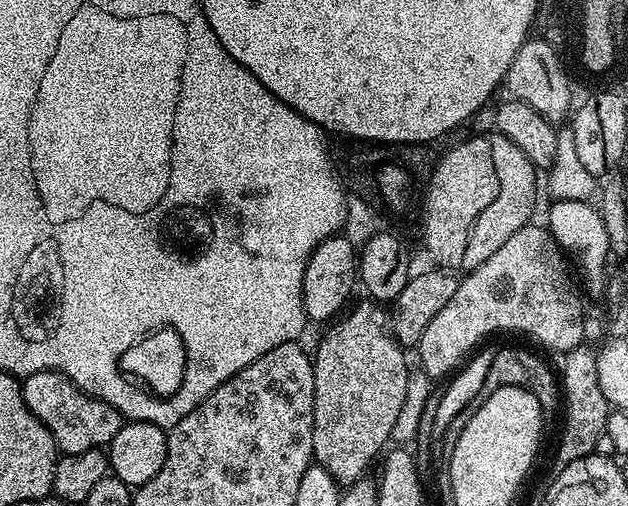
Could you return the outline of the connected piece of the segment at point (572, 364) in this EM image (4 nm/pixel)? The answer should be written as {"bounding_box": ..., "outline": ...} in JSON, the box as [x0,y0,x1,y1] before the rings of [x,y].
{"bounding_box":[558,347,612,466],"outline":[[[586,347],[571,349],[561,358],[562,373],[560,369],[560,393],[564,398],[564,421],[566,426],[562,429],[562,438],[558,441],[559,466],[572,463],[581,457],[588,457],[594,453],[596,438],[605,433],[606,420],[612,411],[612,406],[602,397],[598,390],[598,372],[596,371],[596,357],[589,353]]]}

